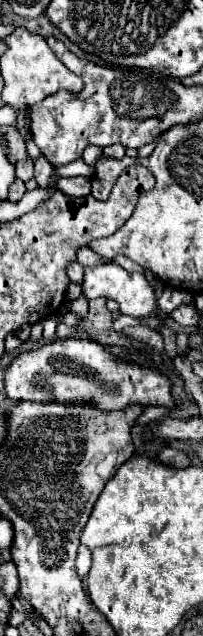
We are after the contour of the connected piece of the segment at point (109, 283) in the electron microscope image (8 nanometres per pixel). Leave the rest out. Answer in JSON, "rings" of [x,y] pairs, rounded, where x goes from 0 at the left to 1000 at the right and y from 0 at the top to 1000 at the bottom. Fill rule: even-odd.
{"rings":[[[557,414],[419,423],[409,464],[429,470],[468,470],[468,467],[567,470],[586,476],[596,494],[665,498],[685,505],[724,505],[734,498],[773,498],[773,495],[793,498],[793,508],[813,508],[813,502],[823,502],[823,495],[793,495],[773,486],[773,467],[764,467],[764,454],[744,451],[744,445],[695,429],[635,429],[606,420],[557,417]]]}

